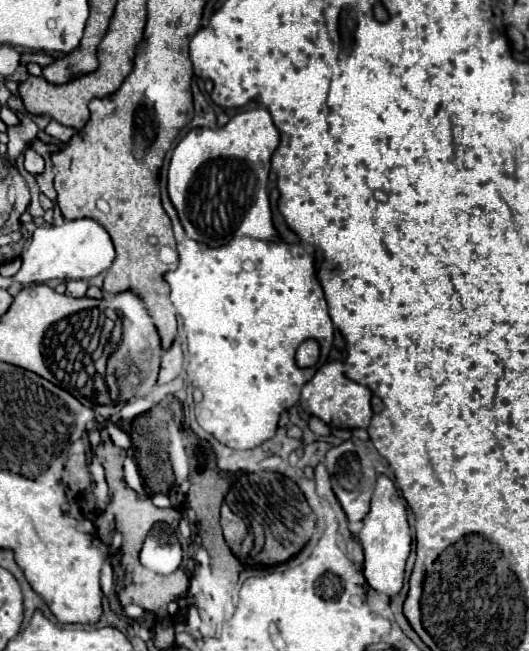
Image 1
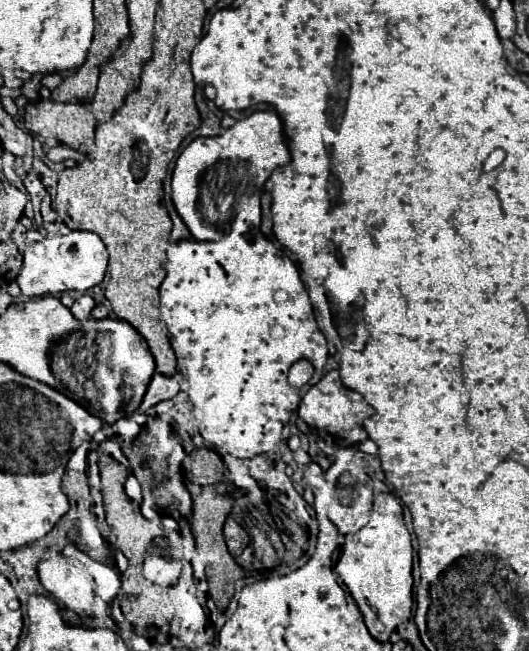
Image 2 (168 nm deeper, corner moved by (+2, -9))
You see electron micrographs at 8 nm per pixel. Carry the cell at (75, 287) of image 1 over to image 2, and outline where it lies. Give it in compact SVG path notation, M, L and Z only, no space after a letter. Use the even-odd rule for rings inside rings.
M82 293L82 295L74 301L74 305L70 307L70 311L74 313L74 317L78 317L78 319L86 319L86 317L90 315L92 305L94 305L94 299L92 299L88 293Z

